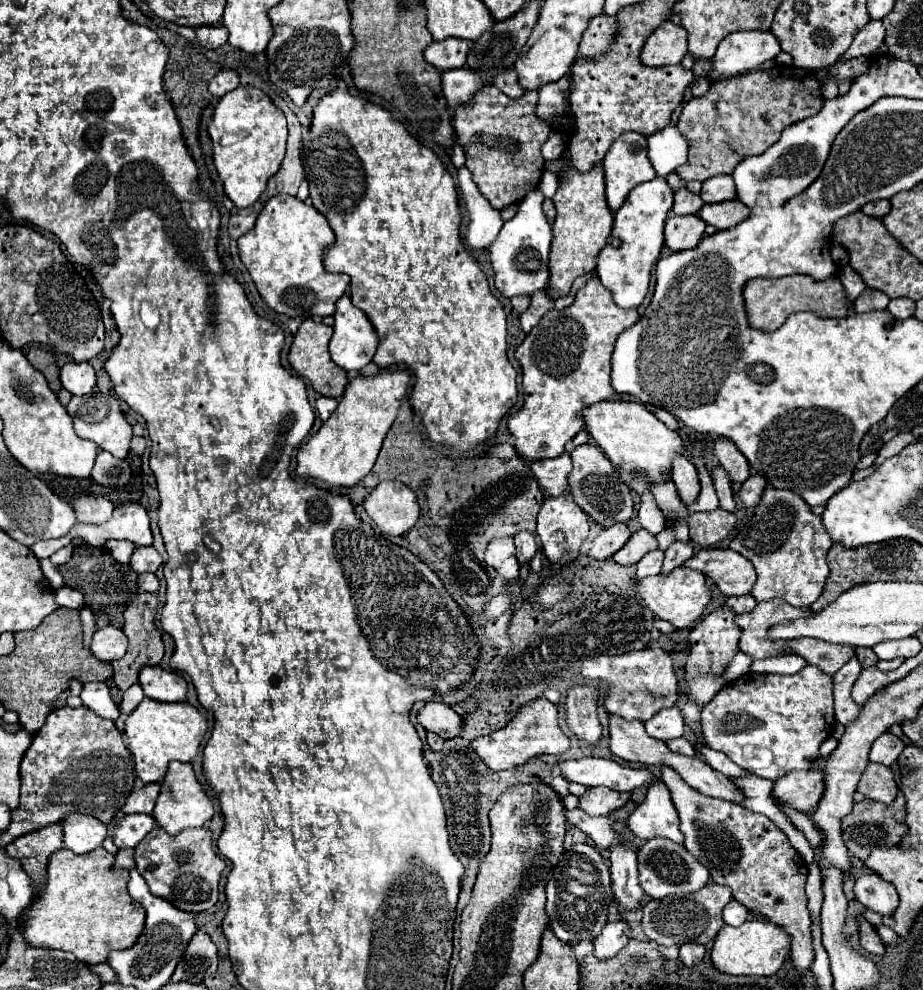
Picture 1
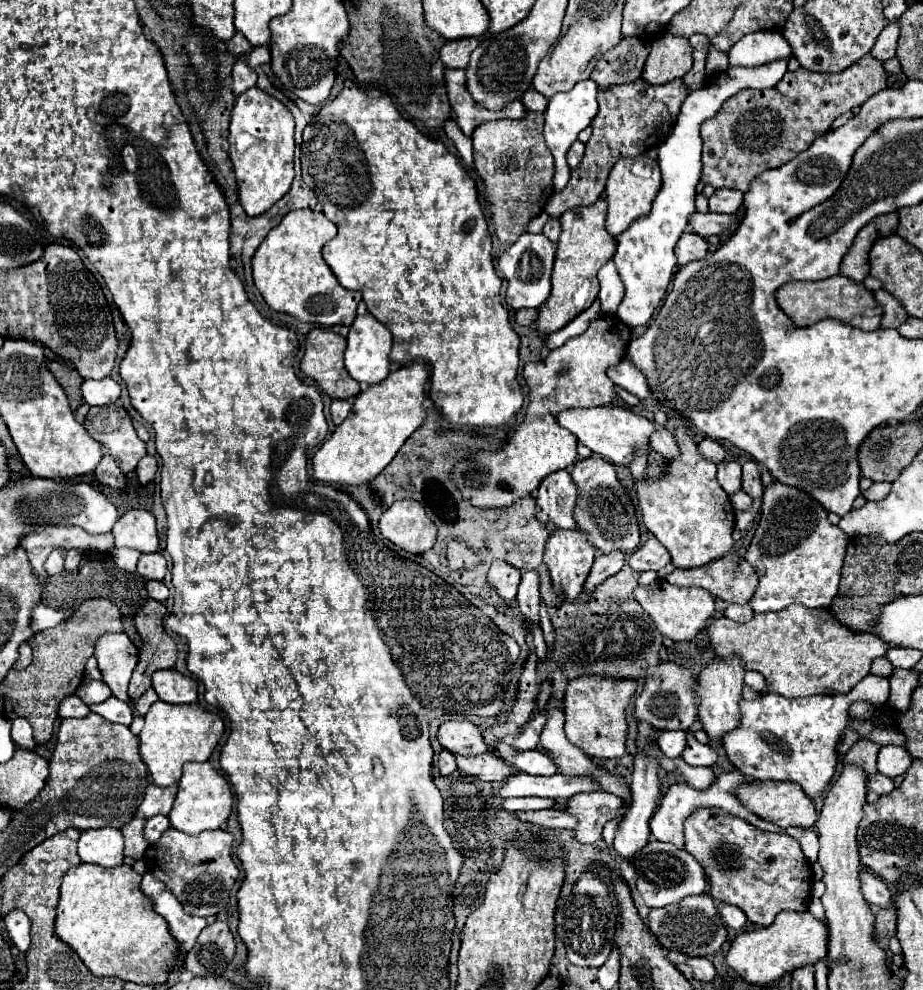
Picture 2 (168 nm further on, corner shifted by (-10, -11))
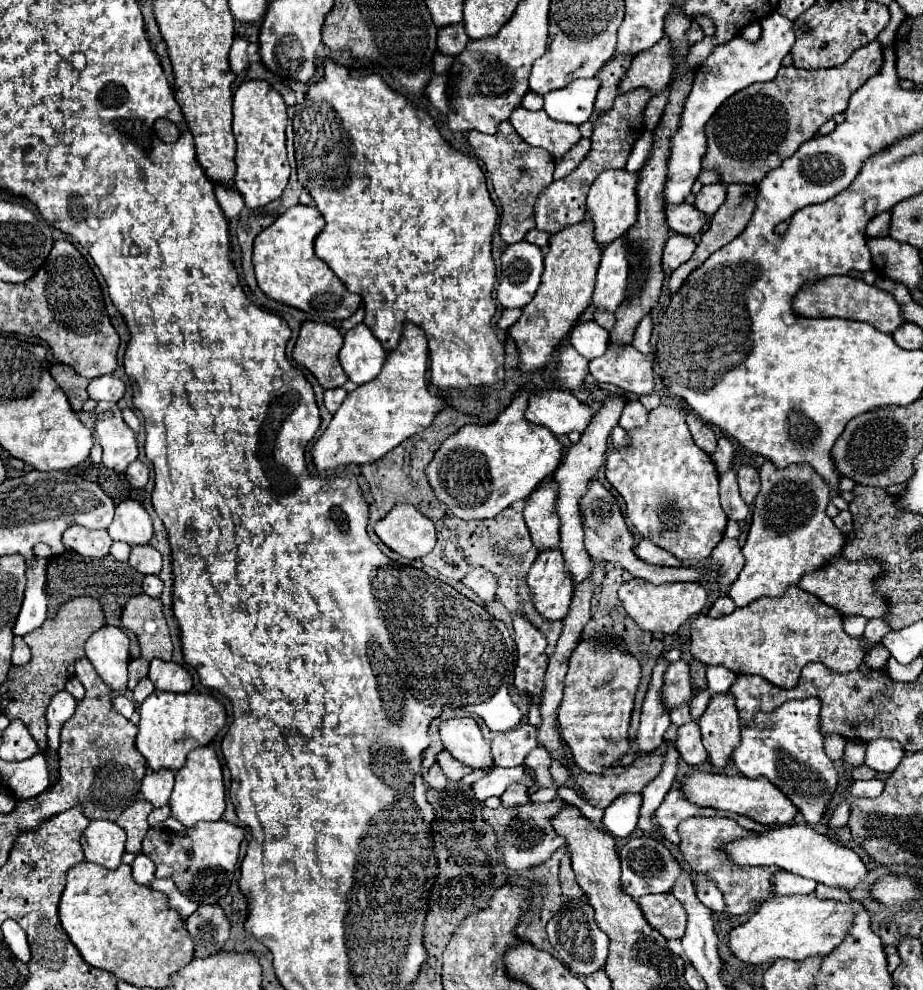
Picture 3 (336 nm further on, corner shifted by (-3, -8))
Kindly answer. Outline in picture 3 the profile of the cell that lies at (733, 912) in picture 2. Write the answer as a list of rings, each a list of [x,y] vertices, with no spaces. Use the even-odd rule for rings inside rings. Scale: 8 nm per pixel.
[[[697,873],[695,875],[695,893],[697,893],[697,899],[707,905],[711,911],[717,911],[717,913],[723,913],[725,911],[725,901],[723,901],[723,895],[721,891],[717,889],[717,885],[705,877],[703,873]]]

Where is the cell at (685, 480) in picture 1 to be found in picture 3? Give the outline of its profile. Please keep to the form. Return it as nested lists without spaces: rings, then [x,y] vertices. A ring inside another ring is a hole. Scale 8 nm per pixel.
[[[634,400],[624,406],[618,425],[623,429],[635,429],[645,425],[645,421],[647,421],[647,409],[639,403],[639,400]]]

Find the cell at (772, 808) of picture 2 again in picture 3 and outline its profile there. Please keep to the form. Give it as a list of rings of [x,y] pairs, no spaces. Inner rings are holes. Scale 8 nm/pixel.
[[[691,771],[681,781],[679,787],[683,789],[683,795],[699,805],[699,807],[713,807],[721,811],[731,811],[737,815],[743,815],[747,819],[753,819],[763,825],[785,825],[793,823],[797,815],[797,807],[789,803],[789,799],[767,779],[747,779],[747,777],[727,777],[721,773],[705,773],[705,771]]]

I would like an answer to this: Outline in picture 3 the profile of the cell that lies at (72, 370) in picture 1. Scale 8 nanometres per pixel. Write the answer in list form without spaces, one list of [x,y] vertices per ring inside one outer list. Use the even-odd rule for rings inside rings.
[[[103,375],[99,379],[93,379],[87,387],[87,393],[95,401],[113,401],[117,403],[125,393],[125,383],[113,375]]]

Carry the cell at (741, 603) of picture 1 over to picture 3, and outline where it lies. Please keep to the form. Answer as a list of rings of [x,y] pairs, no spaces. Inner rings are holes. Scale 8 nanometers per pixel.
[[[725,595],[725,597],[719,597],[713,605],[711,605],[711,609],[709,609],[709,617],[723,617],[723,615],[729,615],[729,613],[733,613],[735,611],[735,605],[733,605],[733,601]]]

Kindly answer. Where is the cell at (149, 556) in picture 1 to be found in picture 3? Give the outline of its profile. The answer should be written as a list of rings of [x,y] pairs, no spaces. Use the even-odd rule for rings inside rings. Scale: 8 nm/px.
[[[137,545],[131,547],[131,557],[129,557],[129,565],[143,573],[143,575],[157,575],[161,571],[161,553],[157,549],[153,549],[151,545]]]

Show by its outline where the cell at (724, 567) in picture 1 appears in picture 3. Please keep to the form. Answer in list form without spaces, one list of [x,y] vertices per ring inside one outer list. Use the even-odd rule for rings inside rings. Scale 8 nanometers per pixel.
[[[595,479],[591,481],[589,491],[581,499],[581,515],[583,515],[583,529],[585,529],[585,549],[595,561],[605,561],[605,563],[617,563],[625,571],[629,571],[633,577],[651,581],[653,585],[661,585],[665,581],[697,581],[699,579],[699,569],[691,567],[659,567],[659,565],[649,565],[641,561],[633,549],[635,549],[635,537],[625,525],[625,519],[621,515],[621,509],[615,501],[615,497]]]

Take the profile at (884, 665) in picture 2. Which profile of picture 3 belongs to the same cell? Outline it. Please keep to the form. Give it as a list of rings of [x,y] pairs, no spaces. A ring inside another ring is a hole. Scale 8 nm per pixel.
[[[879,643],[879,645],[873,645],[867,653],[865,653],[865,665],[869,667],[869,669],[881,669],[881,667],[885,667],[885,663],[887,663],[887,659],[891,657],[891,653],[885,649],[885,645],[883,643]]]

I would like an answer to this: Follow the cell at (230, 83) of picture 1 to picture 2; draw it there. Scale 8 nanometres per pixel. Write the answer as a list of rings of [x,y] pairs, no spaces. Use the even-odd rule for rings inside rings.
[[[238,60],[232,68],[232,92],[234,92],[234,96],[240,96],[242,92],[252,88],[254,84],[256,84],[256,72],[250,66],[246,66],[242,60]]]

